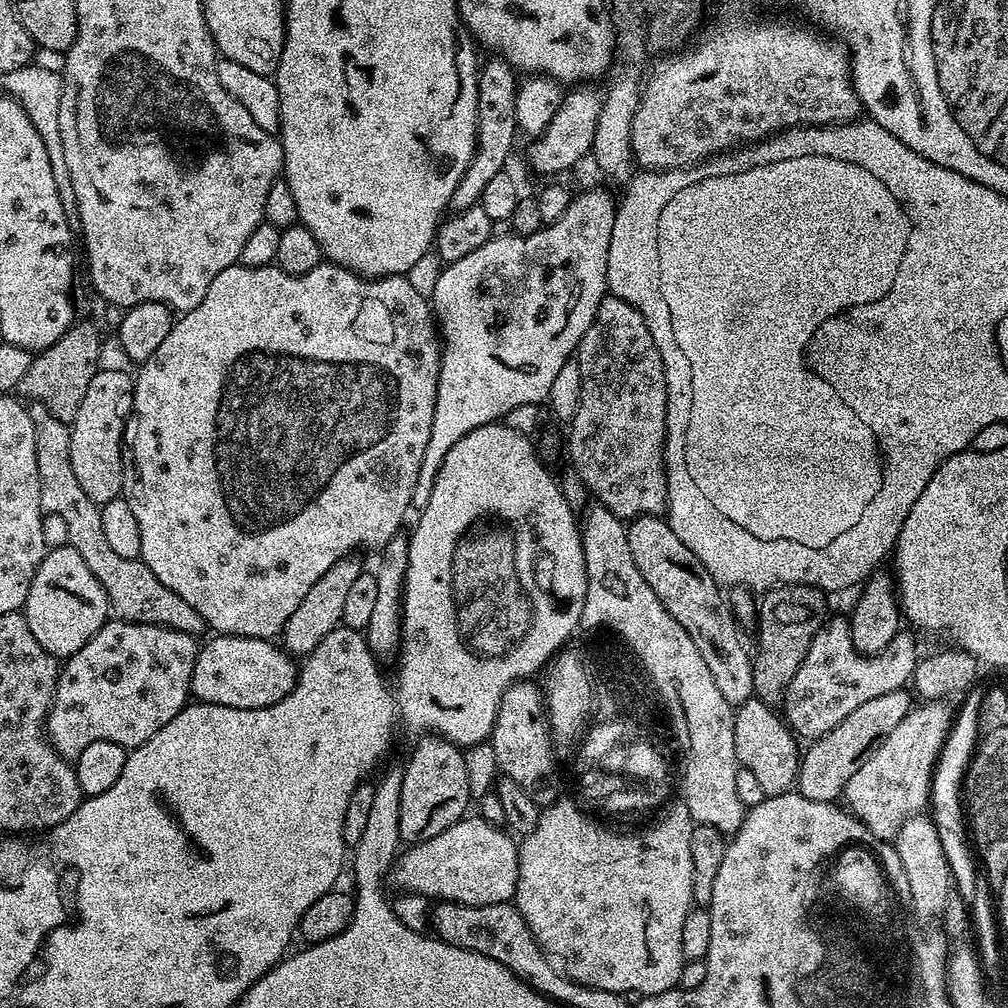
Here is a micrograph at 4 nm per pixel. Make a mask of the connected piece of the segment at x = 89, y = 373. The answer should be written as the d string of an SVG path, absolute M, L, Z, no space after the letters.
M77 319L65 336L33 359L30 370L26 370L20 383L19 395L25 401L44 404L54 418L71 425L74 414L78 414L78 406L82 406L86 386L90 386L90 378L94 378L101 364L99 330L88 320Z

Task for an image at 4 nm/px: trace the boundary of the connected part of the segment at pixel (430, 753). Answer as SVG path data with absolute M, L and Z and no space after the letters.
M435 734L419 737L416 749L408 764L403 765L402 814L398 818L400 839L405 845L421 844L434 834L442 834L450 826L465 819L469 811L468 800L472 796L470 782L466 774L464 752L457 745Z

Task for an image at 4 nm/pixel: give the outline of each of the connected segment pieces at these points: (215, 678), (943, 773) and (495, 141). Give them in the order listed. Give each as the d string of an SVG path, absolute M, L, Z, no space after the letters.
M219 634L213 635L211 638L213 640L205 639L200 644L200 653L194 662L192 671L191 695L199 703L230 706L231 708L269 708L282 702L282 698L286 698L286 694L290 694L290 690L294 690L298 675L297 661L283 647L275 648L272 640Z
M973 686L968 689L963 697L964 705L961 706L960 712L958 708L955 713L952 729L944 739L944 748L940 751L940 759L936 761L936 770L932 773L932 791L930 793L930 815L936 821L938 838L942 842L946 862L952 871L952 882L955 891L965 898L974 896L978 879L978 864L974 859L973 849L970 847L970 836L966 831L966 808L962 803L962 785L965 783L965 776L977 750L978 737L981 735L979 712L982 692L978 688Z
M488 58L492 60L483 61L482 67L478 72L478 118L476 119L477 146L476 152L472 156L470 166L467 167L466 174L459 180L455 187L454 194L451 195L449 209L455 212L461 212L469 209L470 206L479 203L482 190L486 188L487 182L494 175L505 169L505 164L514 142L515 136L518 136L516 126L516 89L518 87L518 73L507 60L503 58Z

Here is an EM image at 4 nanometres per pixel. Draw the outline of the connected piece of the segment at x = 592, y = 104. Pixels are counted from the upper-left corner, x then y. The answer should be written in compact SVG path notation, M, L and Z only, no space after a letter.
M580 86L575 90L565 91L562 106L558 110L558 114L554 116L553 121L550 122L550 126L546 126L543 134L529 143L531 145L526 150L529 164L538 172L558 174L574 167L584 156L586 158L591 153L601 103L601 93L595 92L592 86Z

